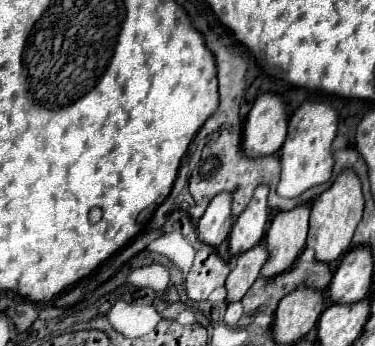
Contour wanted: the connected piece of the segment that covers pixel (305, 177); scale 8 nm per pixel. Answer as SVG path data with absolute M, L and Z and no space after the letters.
M305 101L289 119L289 133L279 151L281 159L281 181L277 193L281 197L297 197L313 185L329 181L333 171L331 143L337 135L337 111L329 103Z

